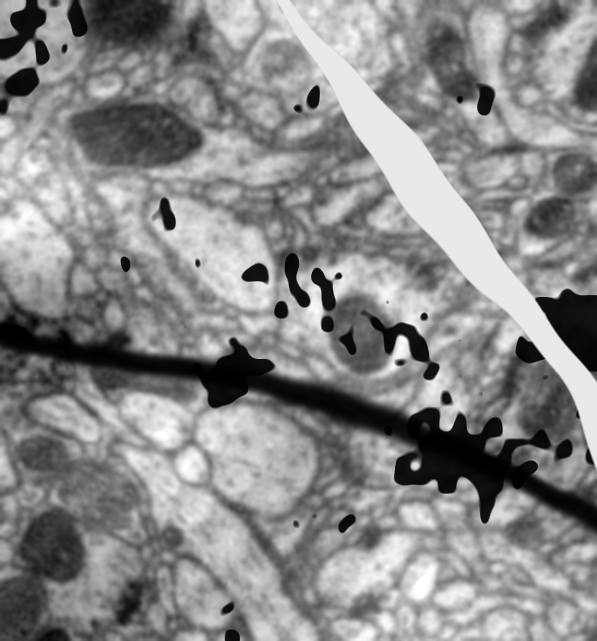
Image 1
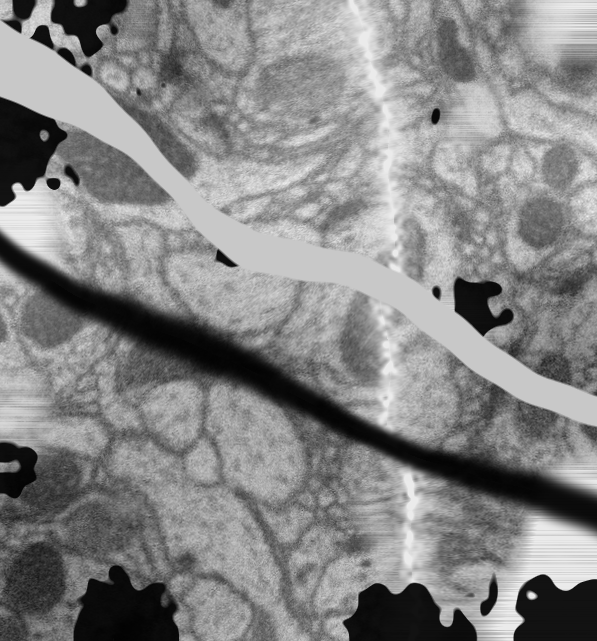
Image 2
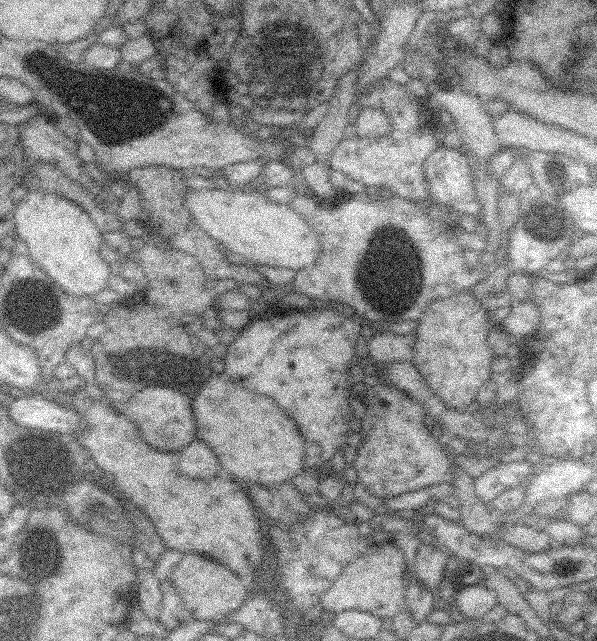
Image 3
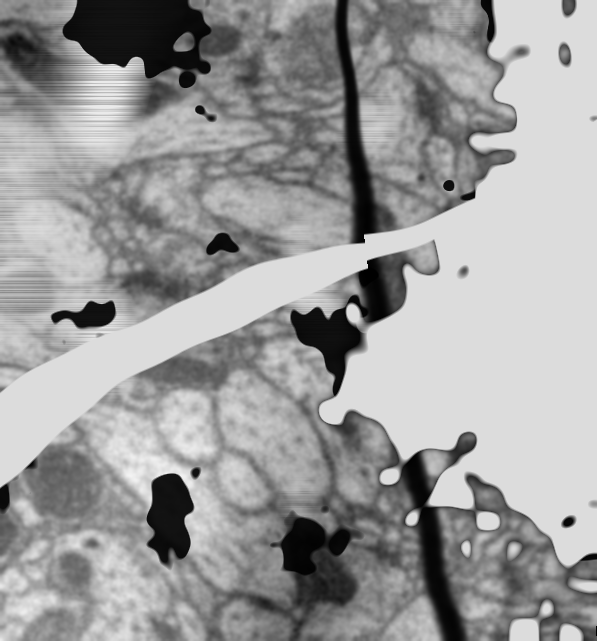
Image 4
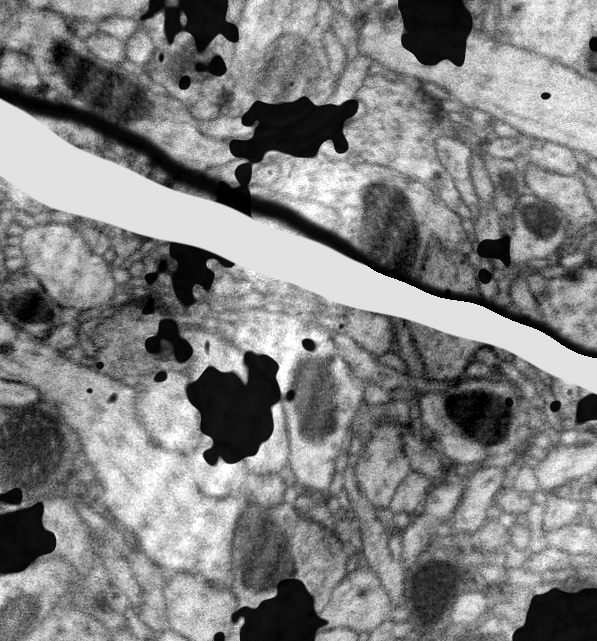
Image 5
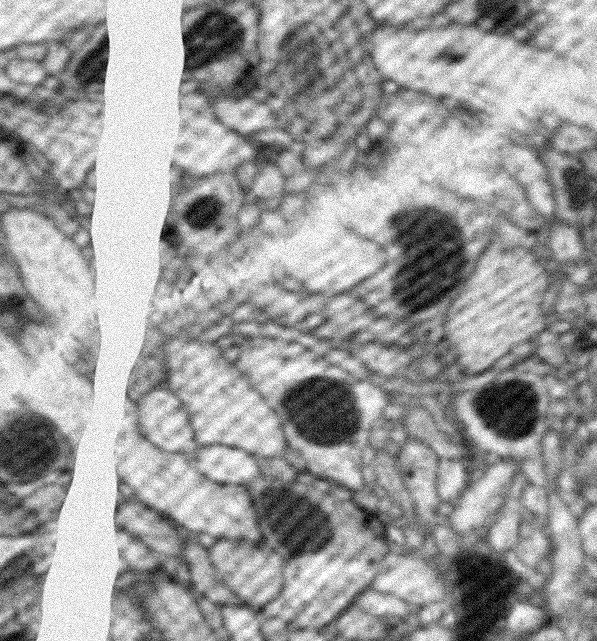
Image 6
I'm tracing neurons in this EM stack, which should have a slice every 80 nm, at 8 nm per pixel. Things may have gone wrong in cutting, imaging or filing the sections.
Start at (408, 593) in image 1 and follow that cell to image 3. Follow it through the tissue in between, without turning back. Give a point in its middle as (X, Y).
(429, 565)

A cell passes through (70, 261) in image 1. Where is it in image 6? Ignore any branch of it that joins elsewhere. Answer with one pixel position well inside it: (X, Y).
(53, 267)

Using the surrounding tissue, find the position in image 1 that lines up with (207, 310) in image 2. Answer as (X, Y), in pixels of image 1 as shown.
(206, 272)

